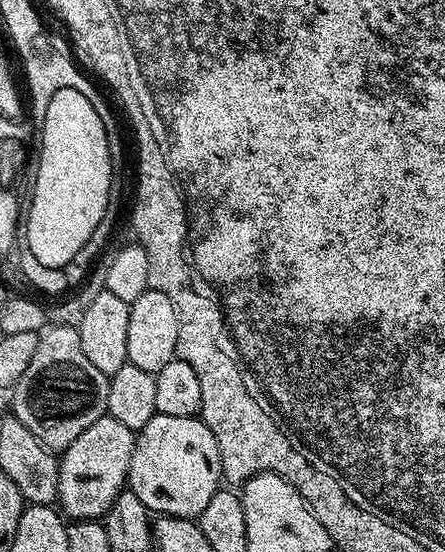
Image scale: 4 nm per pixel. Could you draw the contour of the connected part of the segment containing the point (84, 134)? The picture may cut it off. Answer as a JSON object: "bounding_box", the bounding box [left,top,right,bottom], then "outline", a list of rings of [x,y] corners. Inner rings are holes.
{"bounding_box":[31,92,108,269],"outline":[[[59,92],[51,100],[51,112],[45,112],[47,124],[41,128],[45,145],[37,148],[39,160],[35,170],[34,212],[31,214],[31,249],[42,265],[63,269],[93,238],[93,230],[108,219],[107,203],[107,144],[103,144],[103,128],[99,128],[99,116],[91,112],[91,104],[79,96],[79,92]]]}

